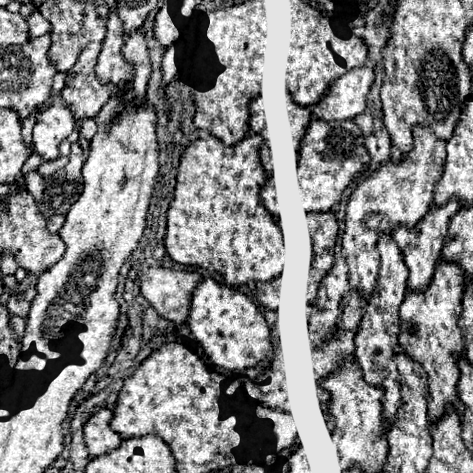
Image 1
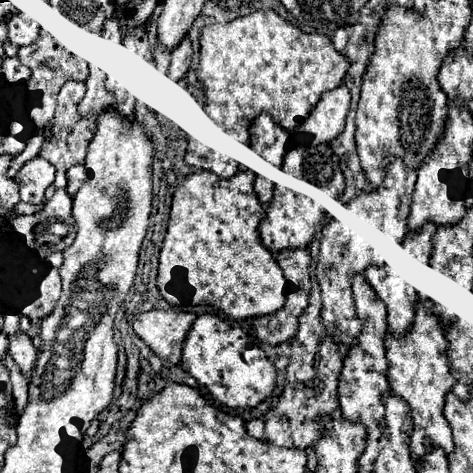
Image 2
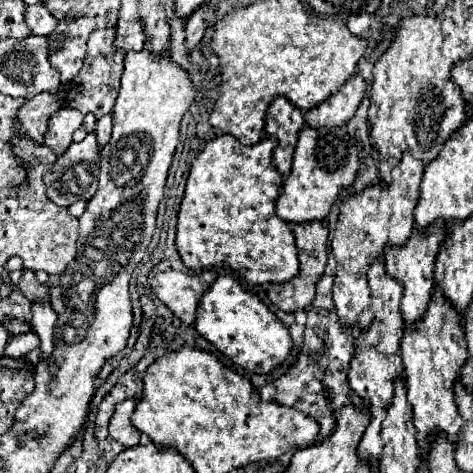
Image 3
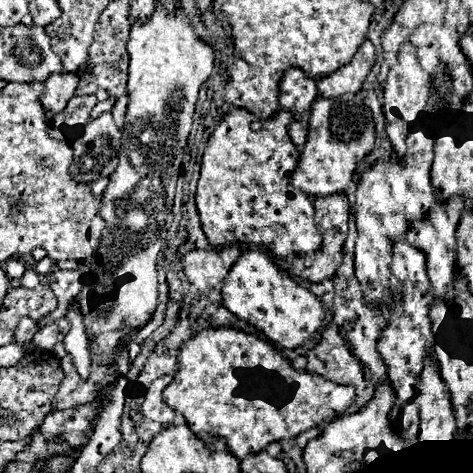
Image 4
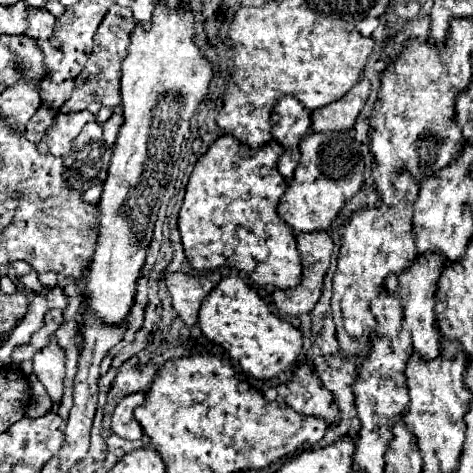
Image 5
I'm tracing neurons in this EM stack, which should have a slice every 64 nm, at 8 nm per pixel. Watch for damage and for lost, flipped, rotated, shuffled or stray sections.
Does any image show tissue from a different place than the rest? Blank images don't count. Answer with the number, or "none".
none

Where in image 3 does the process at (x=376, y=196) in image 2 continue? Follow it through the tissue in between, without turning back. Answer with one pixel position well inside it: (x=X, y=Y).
(x=382, y=217)

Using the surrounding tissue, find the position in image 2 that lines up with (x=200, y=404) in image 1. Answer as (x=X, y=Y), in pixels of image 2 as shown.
(x=203, y=440)

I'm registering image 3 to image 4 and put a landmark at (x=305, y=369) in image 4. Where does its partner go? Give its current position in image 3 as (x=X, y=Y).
(x=275, y=399)

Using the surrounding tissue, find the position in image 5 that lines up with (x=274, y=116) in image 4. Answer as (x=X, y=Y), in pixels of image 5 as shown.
(x=262, y=145)

